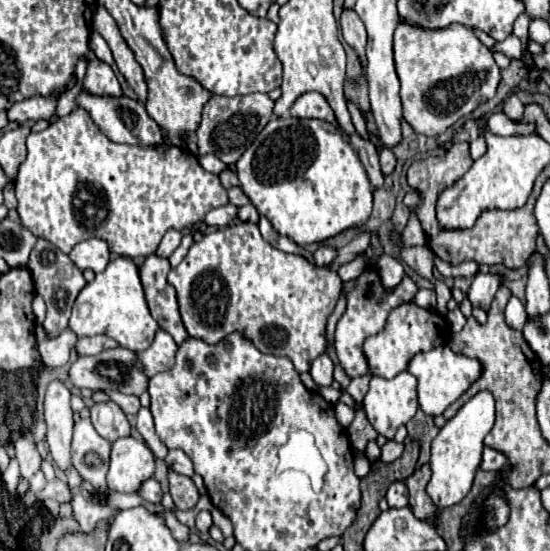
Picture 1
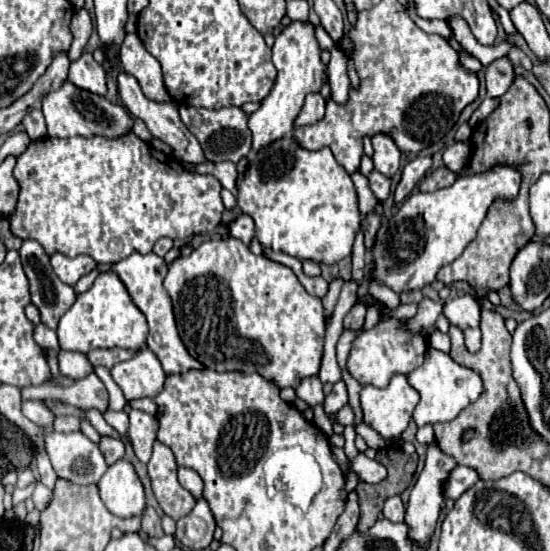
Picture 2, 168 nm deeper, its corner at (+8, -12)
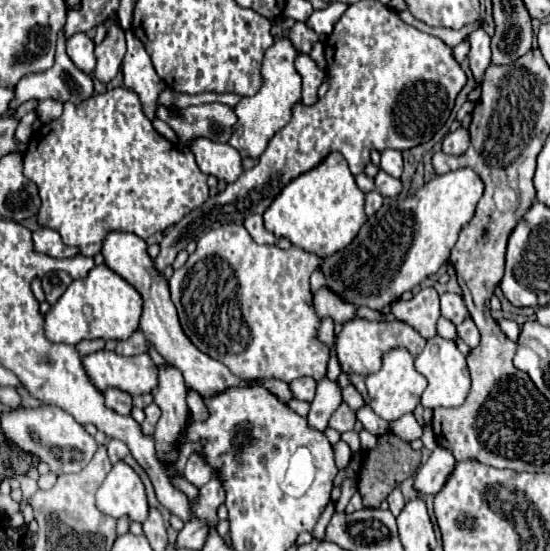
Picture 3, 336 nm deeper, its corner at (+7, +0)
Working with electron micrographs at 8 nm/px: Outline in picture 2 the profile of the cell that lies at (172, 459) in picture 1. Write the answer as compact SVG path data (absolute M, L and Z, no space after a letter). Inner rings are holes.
M178 468L178 480L180 480L180 484L182 484L188 492L192 492L194 498L202 498L204 482L202 482L202 478L200 478L194 470L190 470L190 468Z

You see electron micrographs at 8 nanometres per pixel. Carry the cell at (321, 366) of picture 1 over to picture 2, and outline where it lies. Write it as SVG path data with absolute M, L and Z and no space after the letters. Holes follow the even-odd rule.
M310 376L308 380L302 380L300 386L296 388L296 396L304 402L308 402L310 406L320 404L320 400L324 400L324 392L322 392L322 382L318 376Z

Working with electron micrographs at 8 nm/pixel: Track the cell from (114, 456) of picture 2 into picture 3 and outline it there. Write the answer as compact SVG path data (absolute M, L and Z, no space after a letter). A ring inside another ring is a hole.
M115 438L107 440L105 448L107 448L107 454L109 454L109 460L111 460L113 464L115 464L115 462L119 462L119 460L123 460L123 458L127 456L127 452L129 452L127 444L125 444L125 442L121 442L121 440L115 440Z

